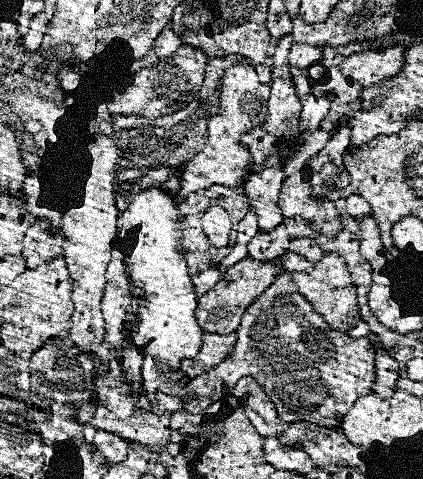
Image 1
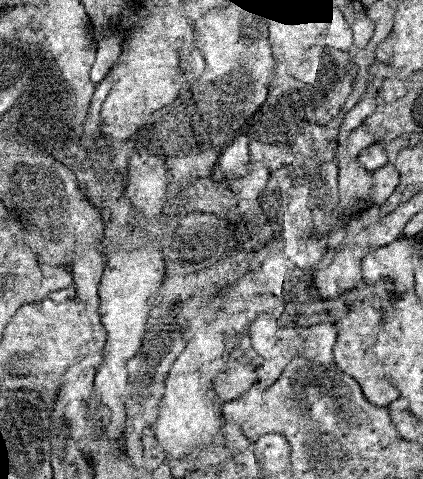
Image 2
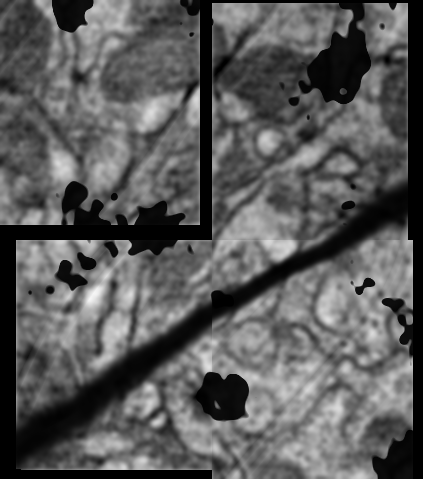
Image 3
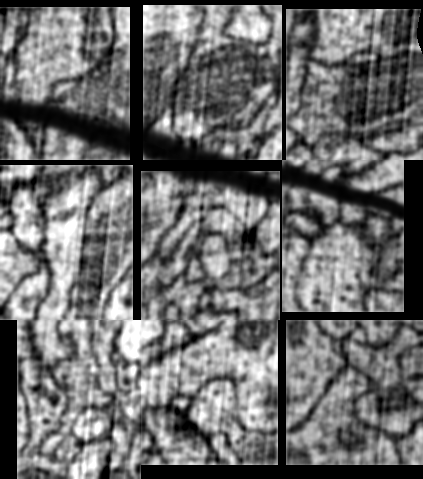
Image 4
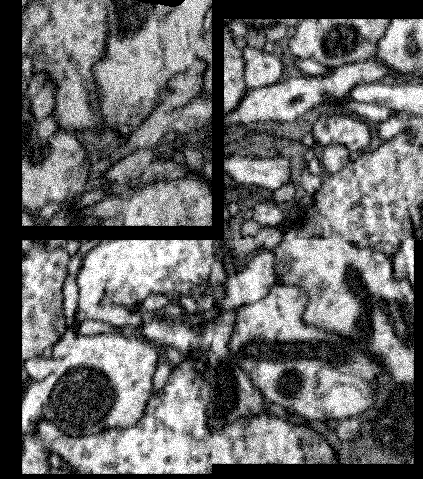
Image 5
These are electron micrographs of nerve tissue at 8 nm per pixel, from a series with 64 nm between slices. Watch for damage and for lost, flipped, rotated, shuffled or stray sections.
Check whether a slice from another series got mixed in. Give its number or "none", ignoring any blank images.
5

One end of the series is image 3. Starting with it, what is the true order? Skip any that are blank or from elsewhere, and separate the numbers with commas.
3, 4, 2, 1

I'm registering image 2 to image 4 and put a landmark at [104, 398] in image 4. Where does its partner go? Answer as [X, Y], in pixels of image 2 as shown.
[130, 473]

